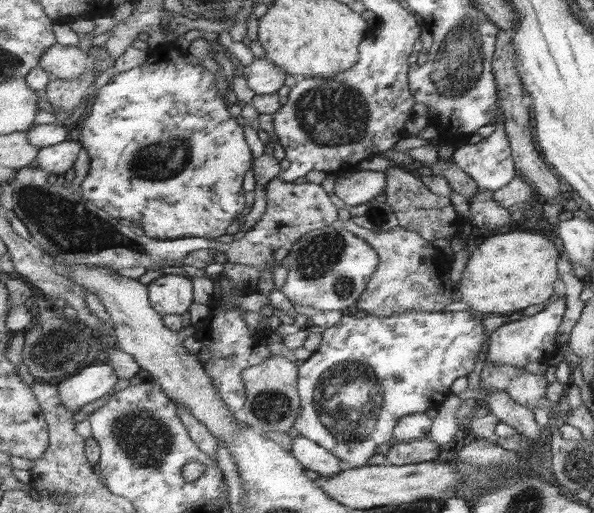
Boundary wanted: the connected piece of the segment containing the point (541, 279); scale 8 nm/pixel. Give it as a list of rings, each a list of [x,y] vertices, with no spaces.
[[[512,231],[492,235],[473,251],[461,279],[461,301],[485,316],[511,315],[532,304],[542,304],[554,296],[554,282],[558,280],[558,248],[545,232]]]

